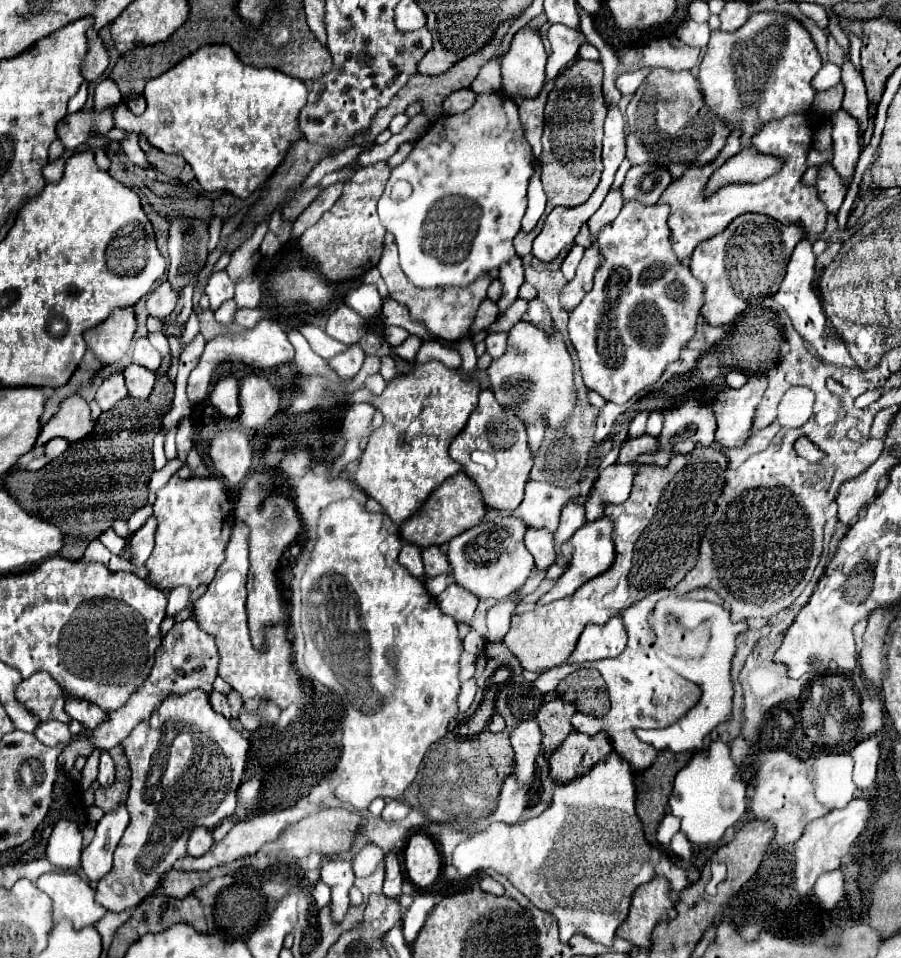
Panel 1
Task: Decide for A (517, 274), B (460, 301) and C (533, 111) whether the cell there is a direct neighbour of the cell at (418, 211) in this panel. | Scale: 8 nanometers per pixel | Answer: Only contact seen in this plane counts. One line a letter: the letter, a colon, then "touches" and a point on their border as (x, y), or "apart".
A: touches (504, 262)
B: touches (433, 287)
C: touches (524, 134)

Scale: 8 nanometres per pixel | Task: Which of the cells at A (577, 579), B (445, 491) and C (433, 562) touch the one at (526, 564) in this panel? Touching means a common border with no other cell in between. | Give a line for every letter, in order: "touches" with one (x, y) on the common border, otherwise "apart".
A: apart
B: touches (463, 531)
C: touches (450, 563)

